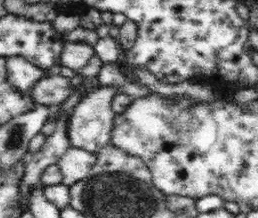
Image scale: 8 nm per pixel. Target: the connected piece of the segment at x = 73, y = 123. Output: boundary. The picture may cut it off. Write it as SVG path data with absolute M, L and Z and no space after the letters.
M97 86L82 95L67 119L68 140L74 147L97 153L111 143L115 118L112 99L118 95L115 86Z

